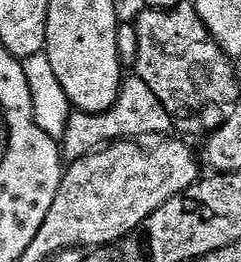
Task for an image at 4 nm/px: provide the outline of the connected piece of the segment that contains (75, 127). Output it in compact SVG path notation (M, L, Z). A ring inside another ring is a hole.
M130 76L123 81L118 99L104 112L71 113L69 120L66 121L66 133L60 139L60 149L67 159L73 160L119 140L142 140L147 136L169 135L170 125L172 125L170 113L156 100L152 88L141 85L137 77Z

